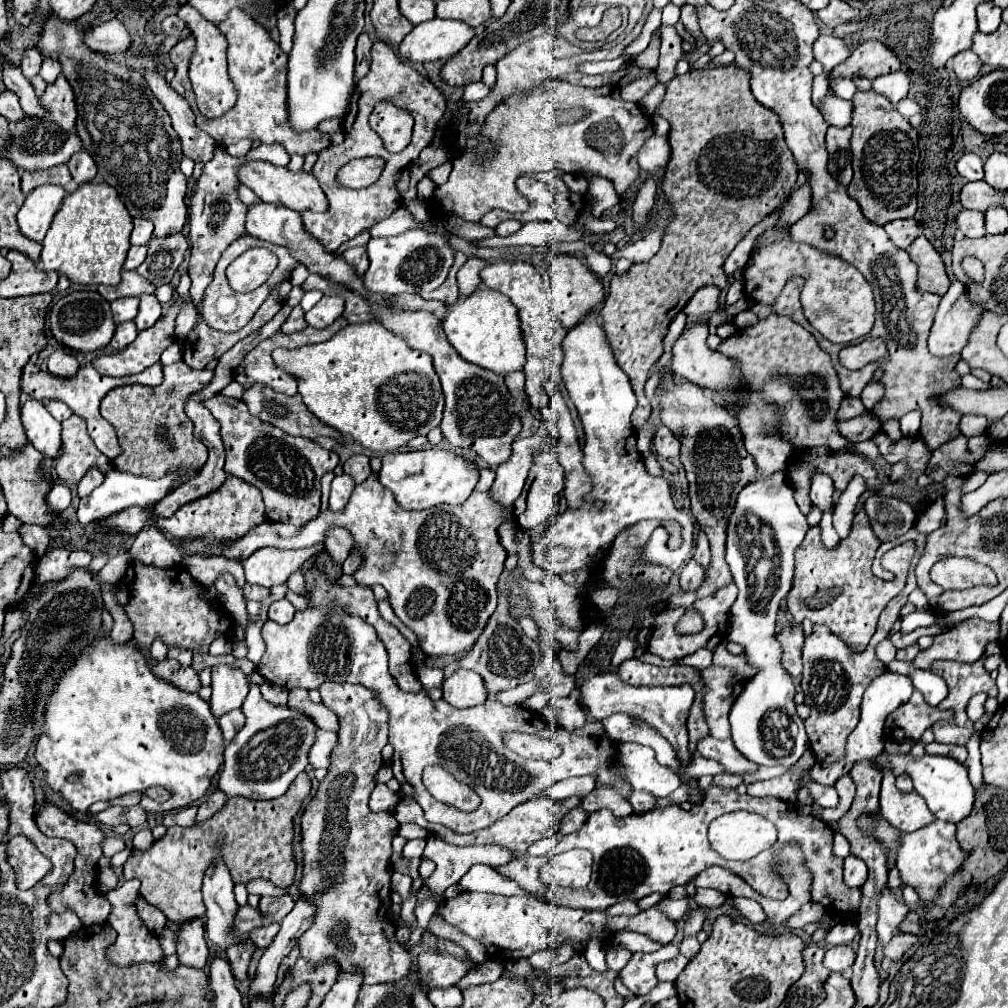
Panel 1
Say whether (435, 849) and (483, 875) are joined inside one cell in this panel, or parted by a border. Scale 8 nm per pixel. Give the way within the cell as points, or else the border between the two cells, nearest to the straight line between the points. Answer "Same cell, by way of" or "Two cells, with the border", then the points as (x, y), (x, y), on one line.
Two cells, with the border (459, 884), (460, 880), (471, 870), (471, 867), (474, 864), (482, 863), (494, 868)

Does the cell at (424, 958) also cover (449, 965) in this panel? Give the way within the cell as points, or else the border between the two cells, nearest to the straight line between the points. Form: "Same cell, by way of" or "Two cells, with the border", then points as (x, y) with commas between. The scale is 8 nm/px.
Same cell, by way of (436, 963)

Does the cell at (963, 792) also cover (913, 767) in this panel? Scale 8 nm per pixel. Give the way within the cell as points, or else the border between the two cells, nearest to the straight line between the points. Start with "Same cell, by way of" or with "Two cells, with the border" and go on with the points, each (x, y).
Same cell, by way of (956, 789)

